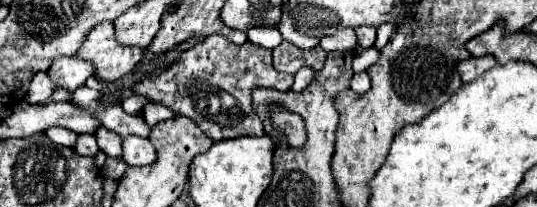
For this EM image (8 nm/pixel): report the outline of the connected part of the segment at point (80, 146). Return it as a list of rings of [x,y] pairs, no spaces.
[[[80,134],[80,136],[78,136],[78,142],[76,142],[76,146],[74,146],[74,150],[76,150],[76,154],[80,154],[80,156],[96,156],[96,152],[98,152],[100,148],[98,148],[94,136]]]

